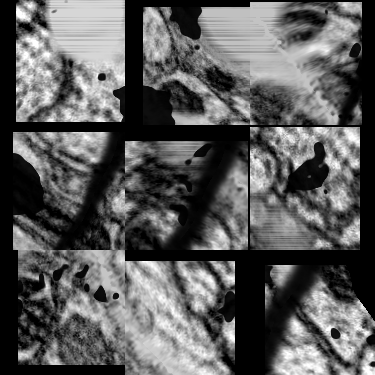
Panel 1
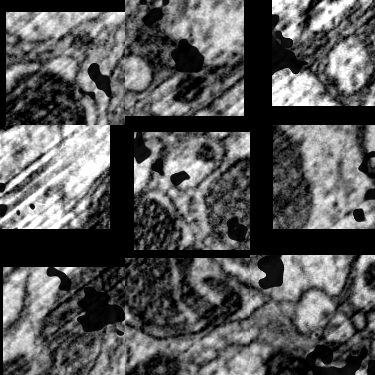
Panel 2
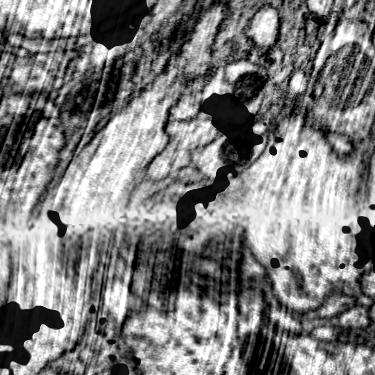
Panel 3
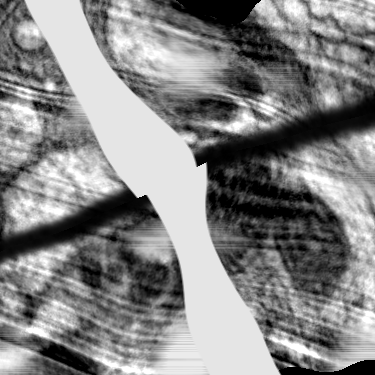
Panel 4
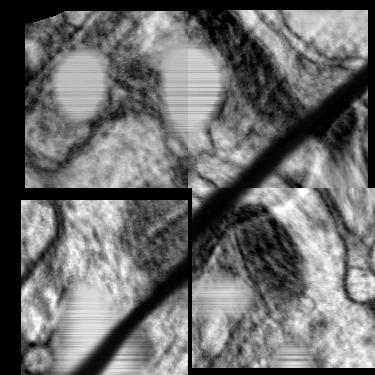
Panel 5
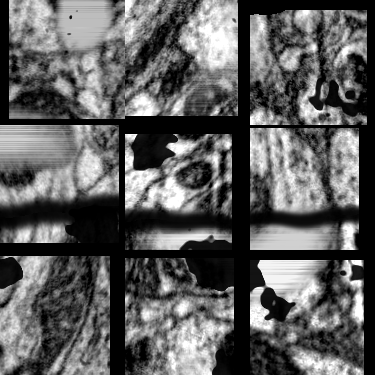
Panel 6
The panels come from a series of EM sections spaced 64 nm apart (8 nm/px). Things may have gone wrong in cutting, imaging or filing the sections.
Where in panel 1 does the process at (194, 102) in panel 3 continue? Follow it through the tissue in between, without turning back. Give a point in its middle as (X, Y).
(242, 104)

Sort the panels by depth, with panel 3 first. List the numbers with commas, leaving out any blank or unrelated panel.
3, 1, 5, 4, 6, 2

